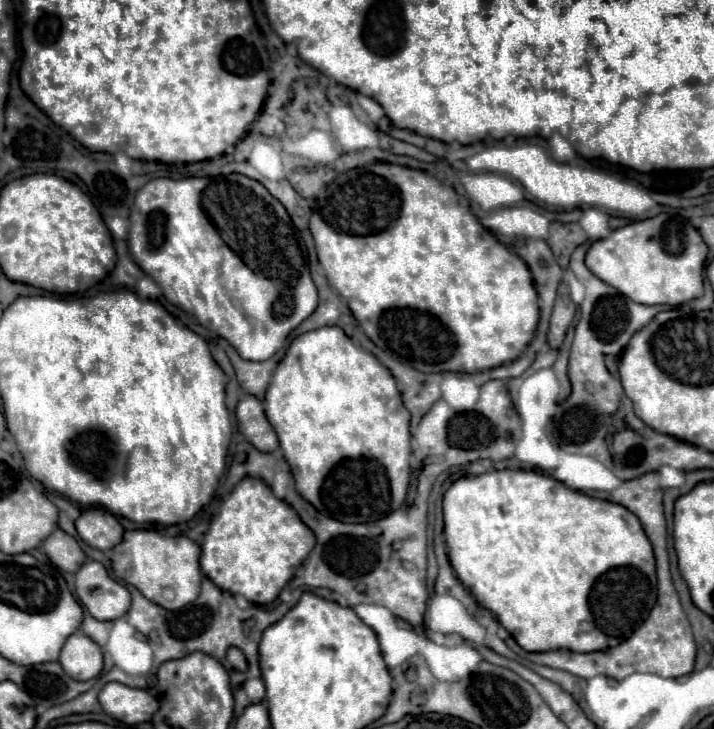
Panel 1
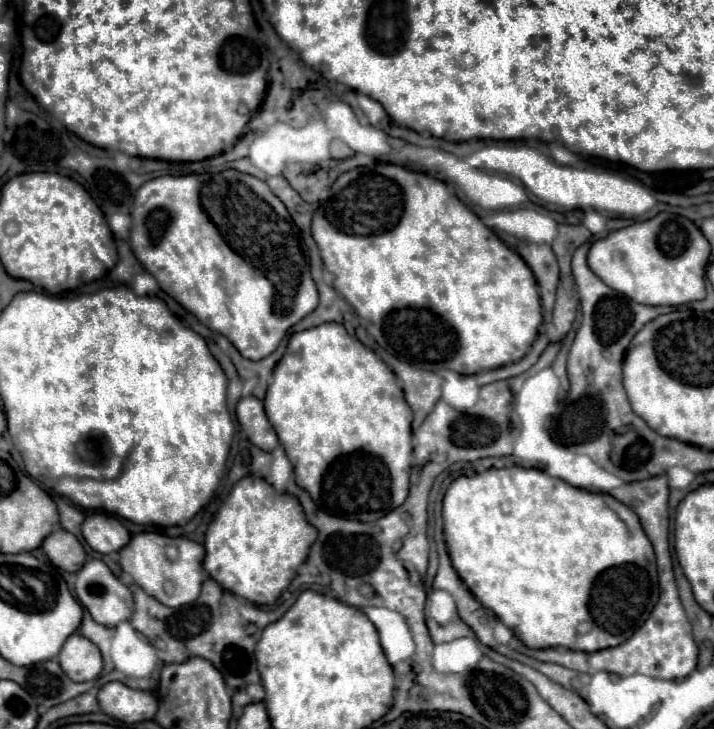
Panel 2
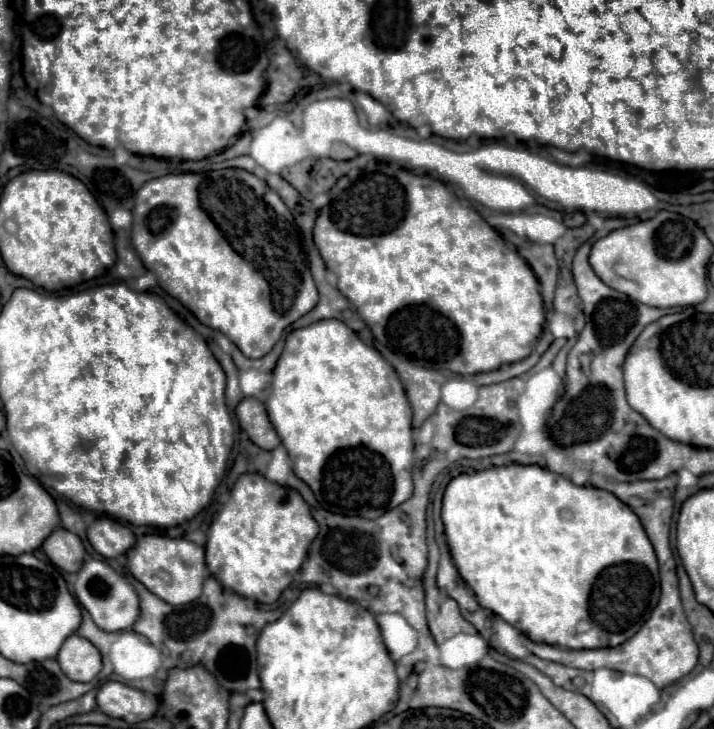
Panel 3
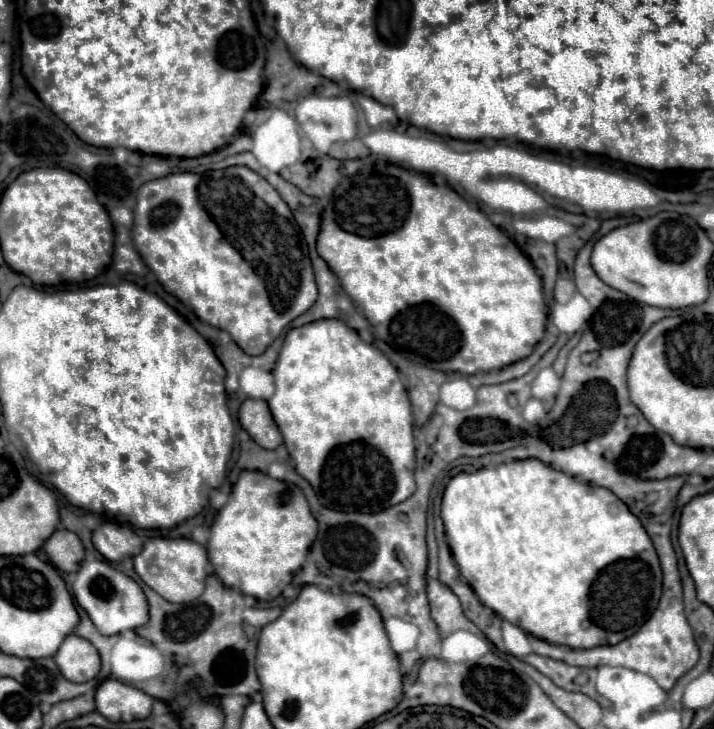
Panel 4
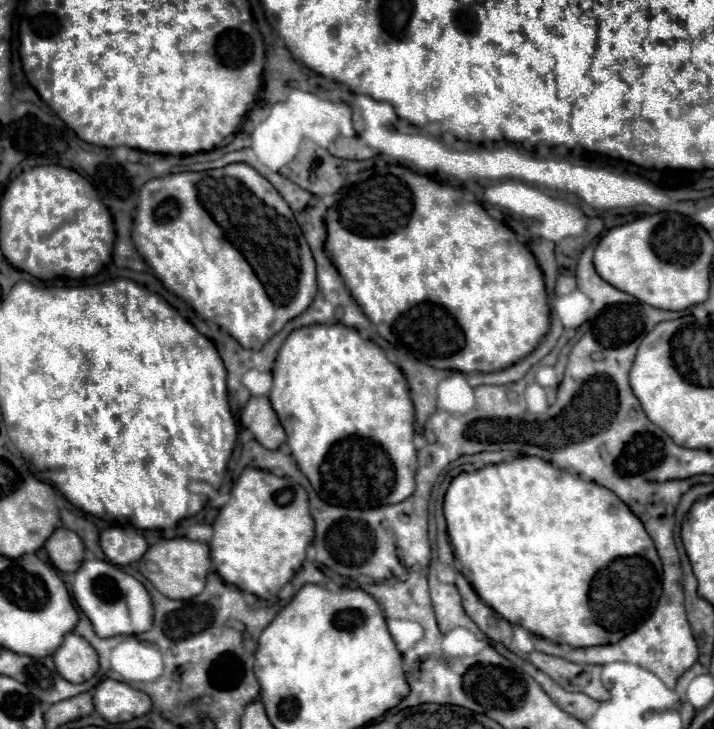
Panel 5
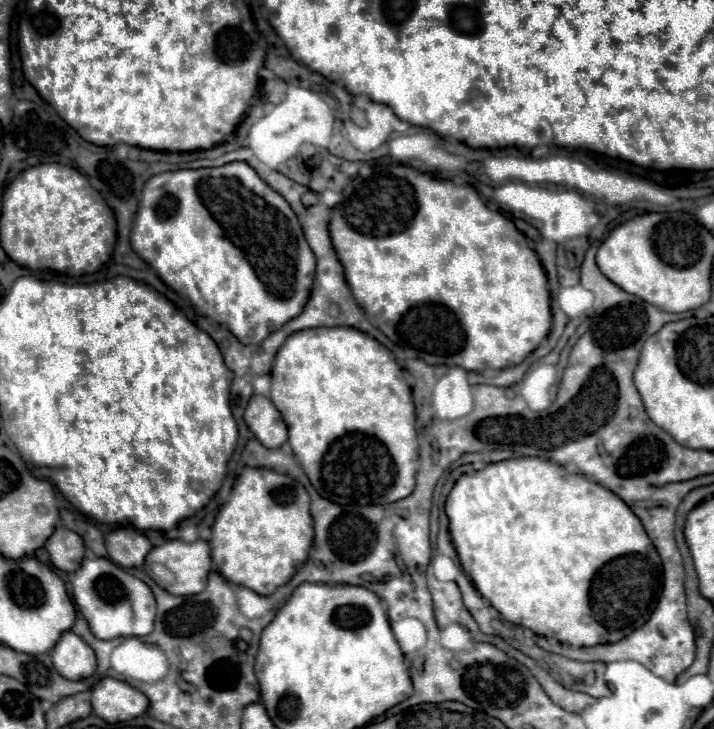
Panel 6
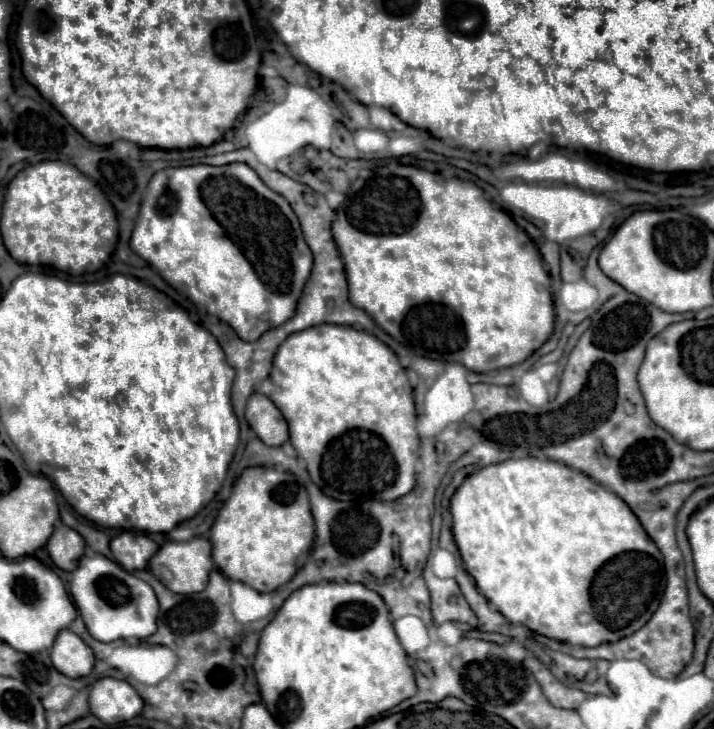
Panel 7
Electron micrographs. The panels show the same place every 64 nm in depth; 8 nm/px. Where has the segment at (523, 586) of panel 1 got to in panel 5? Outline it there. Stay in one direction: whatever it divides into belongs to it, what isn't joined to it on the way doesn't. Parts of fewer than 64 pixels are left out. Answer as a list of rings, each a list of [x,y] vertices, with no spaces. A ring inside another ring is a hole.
[[[518,456],[510,462],[500,462],[500,464],[490,464],[482,470],[476,470],[472,474],[460,474],[452,480],[446,496],[444,496],[444,516],[448,522],[448,536],[450,544],[454,548],[456,569],[470,580],[472,588],[482,596],[486,604],[490,604],[498,614],[502,614],[510,624],[524,626],[536,636],[548,638],[558,644],[570,644],[574,648],[586,648],[586,646],[598,646],[598,644],[614,644],[622,640],[626,634],[634,632],[638,626],[642,626],[652,610],[658,604],[660,592],[662,592],[662,564],[656,554],[654,542],[650,540],[644,524],[632,514],[632,510],[608,488],[598,486],[596,482],[586,482],[580,476],[572,476],[566,470],[554,468],[550,462],[544,462],[542,458],[536,456]],[[600,564],[606,564],[600,568]],[[604,630],[604,632],[598,632]],[[612,632],[618,636],[614,638]]]

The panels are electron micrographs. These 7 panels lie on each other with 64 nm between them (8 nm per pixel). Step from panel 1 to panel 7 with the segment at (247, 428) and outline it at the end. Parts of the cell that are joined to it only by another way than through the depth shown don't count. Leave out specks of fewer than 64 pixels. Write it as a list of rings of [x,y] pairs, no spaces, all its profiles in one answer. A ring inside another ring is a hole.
[[[252,394],[246,404],[246,420],[258,438],[268,446],[282,446],[288,436],[288,424],[274,402],[264,394]]]

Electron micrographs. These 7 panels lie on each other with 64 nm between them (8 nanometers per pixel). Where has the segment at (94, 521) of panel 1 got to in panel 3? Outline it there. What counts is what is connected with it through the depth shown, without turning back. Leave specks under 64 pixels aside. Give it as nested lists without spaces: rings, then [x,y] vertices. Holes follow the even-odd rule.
[[[112,518],[96,520],[88,528],[88,540],[104,558],[118,558],[136,546],[136,536],[132,530]]]

